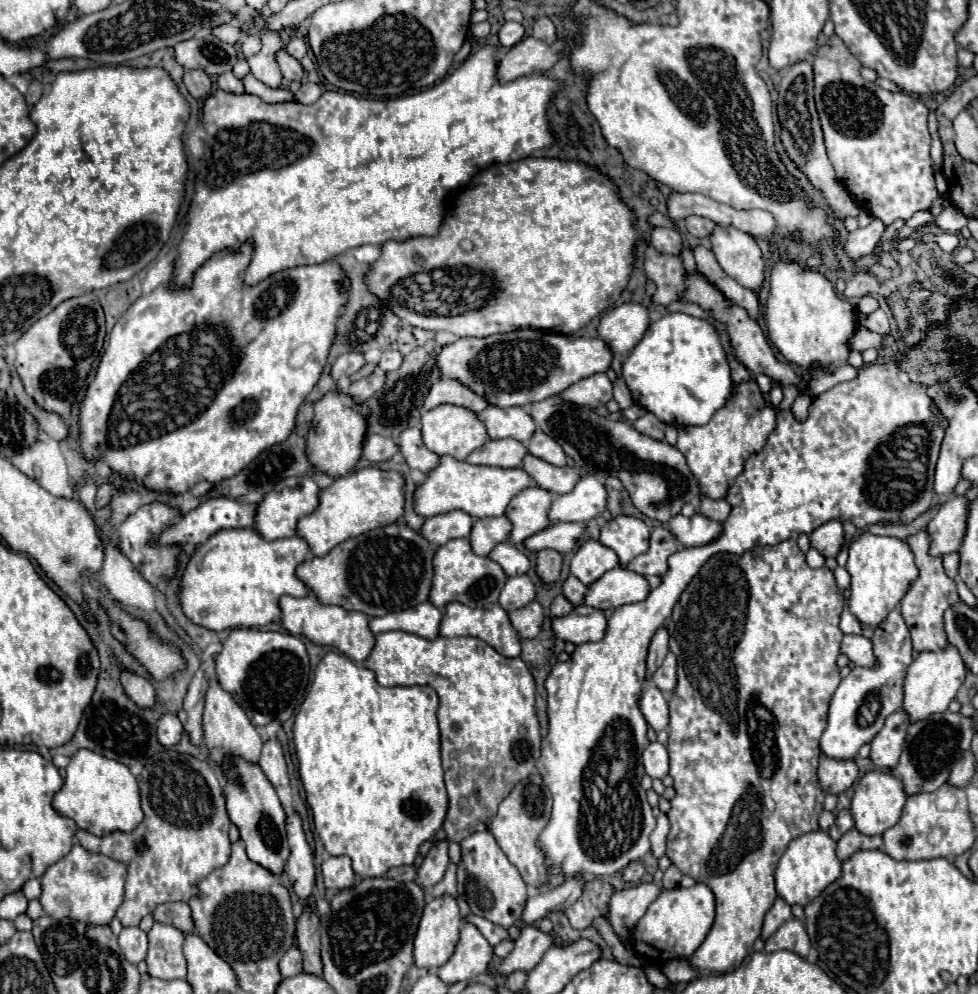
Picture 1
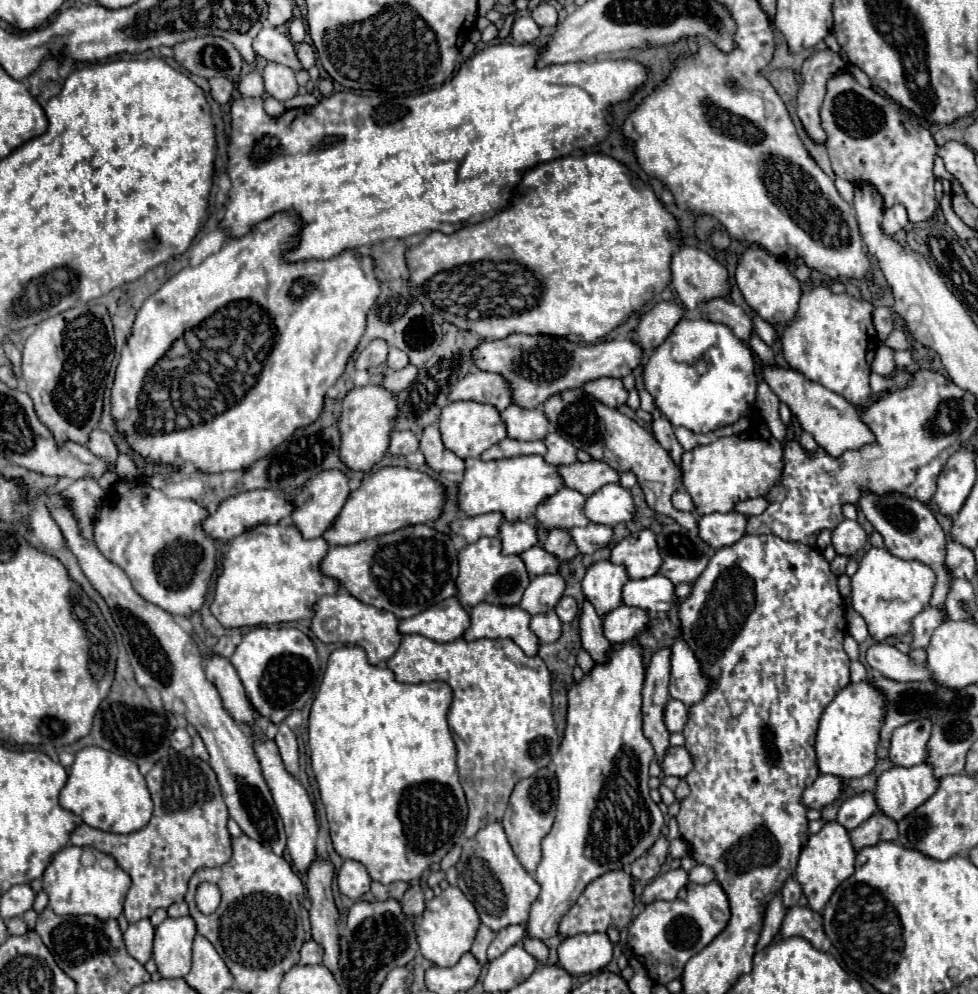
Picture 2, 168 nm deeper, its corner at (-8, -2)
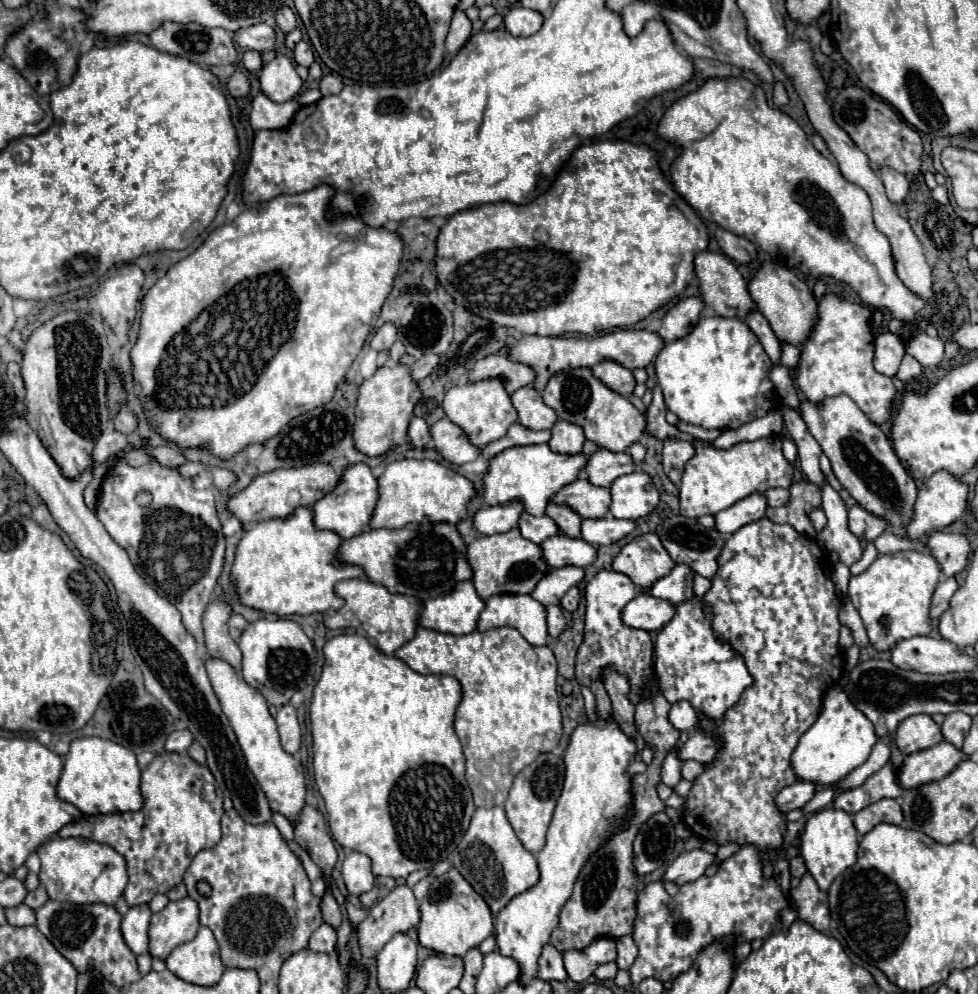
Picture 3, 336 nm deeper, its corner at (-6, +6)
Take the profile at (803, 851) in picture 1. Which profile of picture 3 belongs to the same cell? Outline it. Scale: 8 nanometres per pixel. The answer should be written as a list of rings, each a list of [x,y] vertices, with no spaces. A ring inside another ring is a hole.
[[[824,808],[808,818],[804,834],[800,838],[800,856],[804,858],[808,872],[814,876],[822,892],[830,888],[830,884],[838,874],[842,874],[856,862],[856,852],[858,852],[858,832],[852,824],[850,814],[834,808]]]

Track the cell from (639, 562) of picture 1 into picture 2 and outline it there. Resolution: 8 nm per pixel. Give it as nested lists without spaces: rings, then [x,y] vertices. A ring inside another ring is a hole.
[[[668,524],[662,528],[658,534],[658,548],[664,560],[660,574],[674,584],[694,584],[716,552],[696,530],[686,530],[680,524]]]

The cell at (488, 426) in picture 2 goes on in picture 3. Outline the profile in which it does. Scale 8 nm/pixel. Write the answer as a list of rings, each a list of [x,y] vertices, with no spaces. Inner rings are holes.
[[[498,378],[450,388],[450,392],[446,392],[444,396],[444,412],[450,422],[464,430],[464,434],[476,448],[482,448],[488,442],[502,438],[508,426],[516,422],[516,412],[514,406],[510,404],[510,396],[506,394],[502,380]]]

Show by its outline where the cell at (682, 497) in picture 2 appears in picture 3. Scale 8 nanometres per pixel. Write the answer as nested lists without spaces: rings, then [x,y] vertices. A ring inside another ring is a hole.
[[[666,438],[664,450],[662,450],[662,464],[666,476],[678,486],[684,464],[694,456],[694,446],[690,442],[678,440],[678,438]]]

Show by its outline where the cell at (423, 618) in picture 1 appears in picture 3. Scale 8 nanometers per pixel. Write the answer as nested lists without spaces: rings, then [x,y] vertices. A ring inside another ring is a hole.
[[[466,580],[456,584],[450,594],[422,602],[418,624],[436,632],[470,634],[476,630],[476,620],[482,608],[484,602],[474,592],[472,582]]]

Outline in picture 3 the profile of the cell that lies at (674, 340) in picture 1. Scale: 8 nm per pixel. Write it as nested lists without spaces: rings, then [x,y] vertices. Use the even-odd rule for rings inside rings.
[[[700,316],[690,334],[664,344],[664,348],[654,360],[656,380],[664,392],[666,408],[674,412],[678,420],[716,430],[738,428],[758,416],[764,416],[770,408],[778,406],[778,394],[768,378],[770,366],[772,362],[768,354],[764,352],[758,338],[750,332],[750,328],[742,320],[730,320],[722,316]]]

